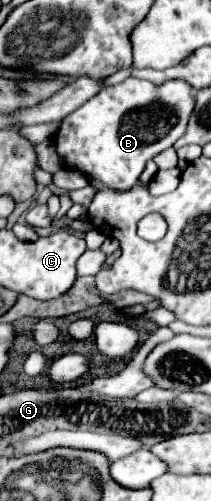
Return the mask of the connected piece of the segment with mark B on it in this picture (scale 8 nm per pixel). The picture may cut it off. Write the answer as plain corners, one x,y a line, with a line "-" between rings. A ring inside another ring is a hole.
131,76
131,78
123,80
121,84
103,88
95,98
91,98
79,110
75,110
67,118
63,118
63,122
55,134
57,152
65,166
75,168
75,170
83,172
85,176
97,178
111,188
129,190
139,180
141,172
145,170
145,164
151,158
155,158
157,154
161,154
163,150
171,148
185,134
193,108
195,108
193,88
185,80
177,78
177,80
169,80
169,82
163,82
161,86
157,86
149,80

